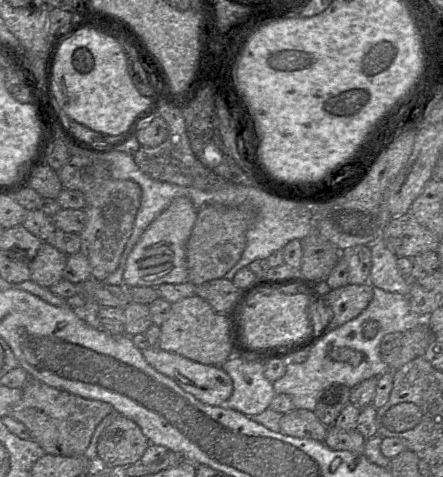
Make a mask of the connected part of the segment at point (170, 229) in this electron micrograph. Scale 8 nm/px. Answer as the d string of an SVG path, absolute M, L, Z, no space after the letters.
M179 197L146 228L130 252L122 276L127 288L163 284L181 284L188 281L186 245L197 218L198 209L186 197Z

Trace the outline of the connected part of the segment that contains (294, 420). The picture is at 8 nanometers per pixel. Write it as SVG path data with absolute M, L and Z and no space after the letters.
M306 409L293 410L280 419L280 432L292 437L324 442L327 429L313 411Z

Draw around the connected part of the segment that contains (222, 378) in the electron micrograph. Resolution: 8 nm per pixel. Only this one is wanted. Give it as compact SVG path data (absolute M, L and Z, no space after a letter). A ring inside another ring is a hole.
M157 346L143 350L142 355L151 367L172 379L200 402L211 406L226 406L225 404L233 392L233 382L221 366L198 363L182 355L161 350Z

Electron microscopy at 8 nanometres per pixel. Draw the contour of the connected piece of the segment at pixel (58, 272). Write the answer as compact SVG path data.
M42 242L36 255L28 260L30 279L38 285L50 288L63 279L67 255L47 242Z

